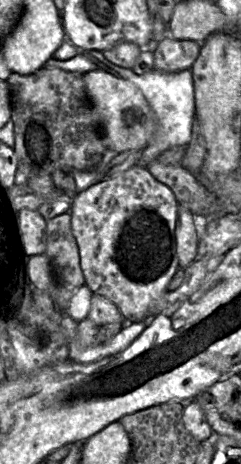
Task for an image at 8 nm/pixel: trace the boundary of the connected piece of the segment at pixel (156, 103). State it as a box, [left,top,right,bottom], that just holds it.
[76,49,196,167]

